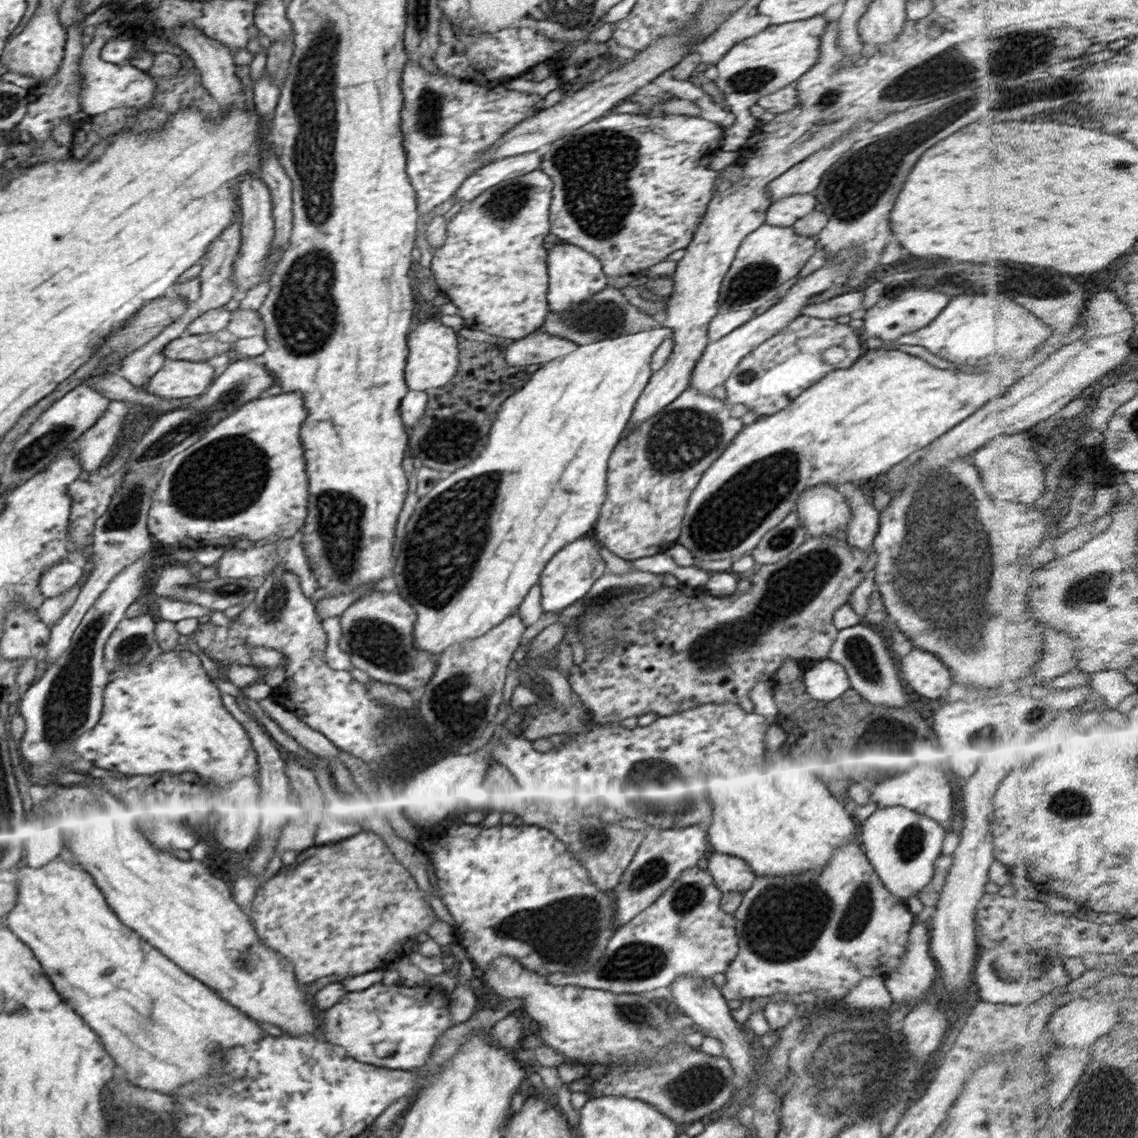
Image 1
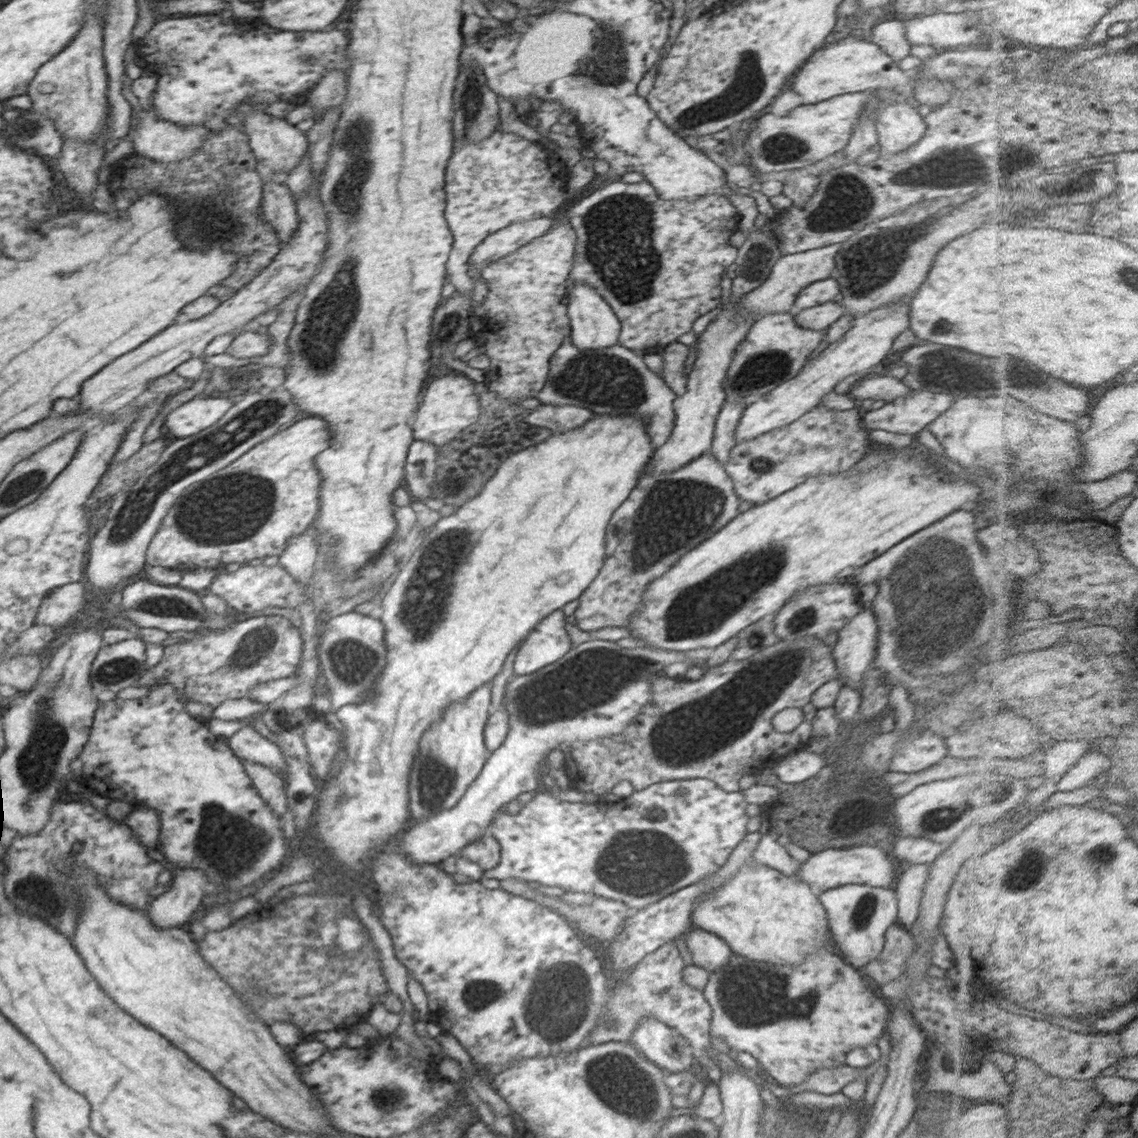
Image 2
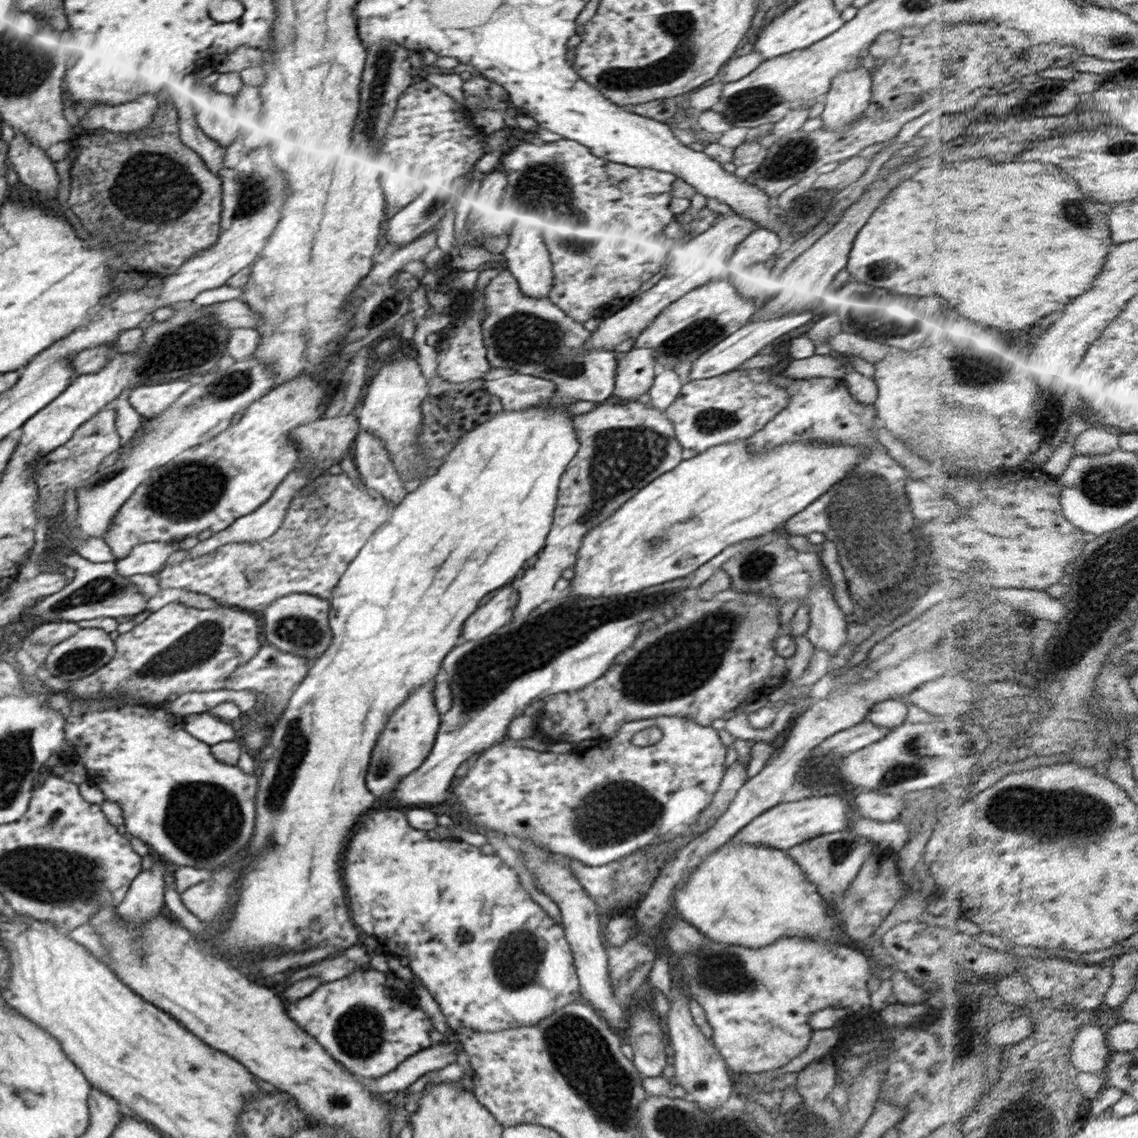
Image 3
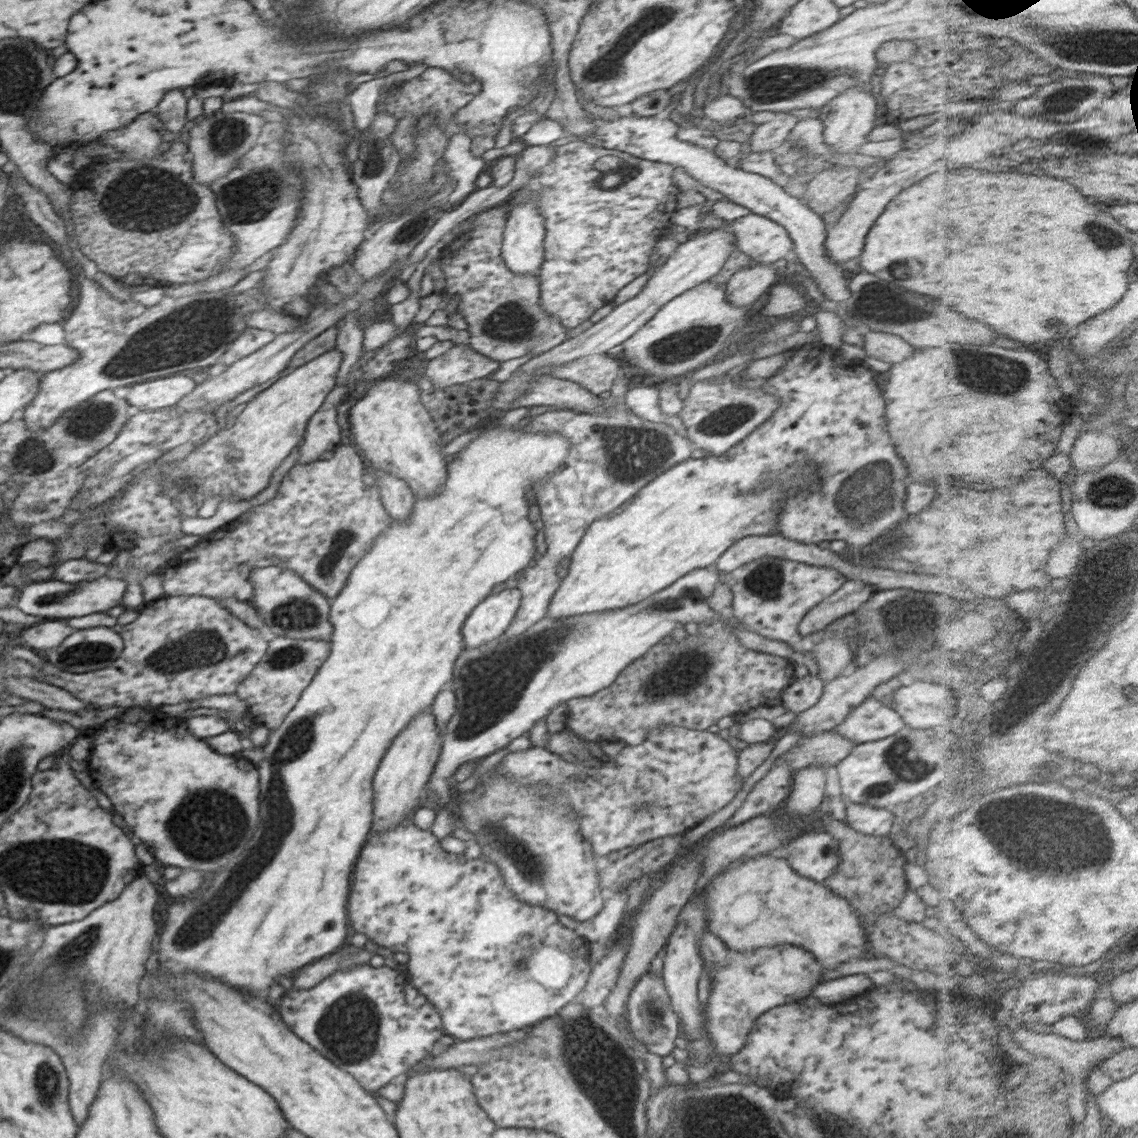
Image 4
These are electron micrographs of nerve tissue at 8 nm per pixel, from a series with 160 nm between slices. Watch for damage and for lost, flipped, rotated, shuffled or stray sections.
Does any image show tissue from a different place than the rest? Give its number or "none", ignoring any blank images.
none

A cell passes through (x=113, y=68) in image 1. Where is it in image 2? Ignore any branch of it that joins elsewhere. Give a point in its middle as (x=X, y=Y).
(x=164, y=142)

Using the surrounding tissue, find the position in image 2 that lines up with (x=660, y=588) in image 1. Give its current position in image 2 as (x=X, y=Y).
(x=632, y=666)

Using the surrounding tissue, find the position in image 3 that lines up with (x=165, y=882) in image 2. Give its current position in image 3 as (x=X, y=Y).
(x=139, y=853)

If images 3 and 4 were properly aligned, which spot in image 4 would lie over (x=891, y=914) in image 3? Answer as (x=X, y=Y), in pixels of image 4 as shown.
(x=887, y=912)

